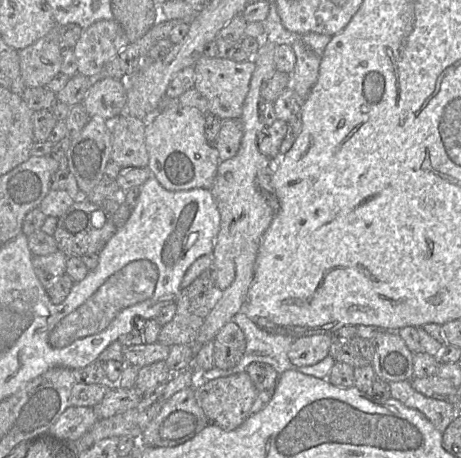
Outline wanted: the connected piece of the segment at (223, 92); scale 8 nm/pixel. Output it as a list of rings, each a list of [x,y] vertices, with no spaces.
[[[202,56],[194,65],[194,87],[206,98],[209,114],[220,119],[241,118],[244,100],[250,88],[250,81],[255,70],[254,57],[243,62],[227,58]]]

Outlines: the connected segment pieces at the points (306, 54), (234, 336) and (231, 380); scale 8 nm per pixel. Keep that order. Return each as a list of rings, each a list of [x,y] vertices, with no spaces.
[[[301,39],[292,44],[296,64],[290,73],[290,86],[301,100],[305,100],[319,75],[321,54],[314,52]]]
[[[233,321],[226,323],[214,338],[214,365],[231,369],[241,360],[246,348],[243,331]]]
[[[246,371],[208,382],[196,382],[194,391],[197,403],[203,409],[210,424],[217,425],[225,431],[232,431],[245,422],[251,415],[251,407],[259,392]]]

